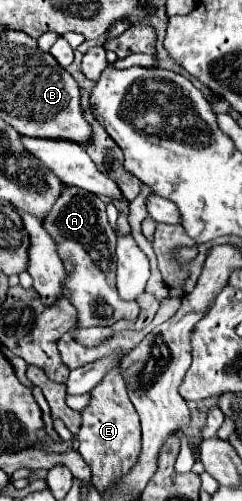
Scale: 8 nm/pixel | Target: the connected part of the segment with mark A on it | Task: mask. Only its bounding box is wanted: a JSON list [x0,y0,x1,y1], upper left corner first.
[43,186,139,326]

